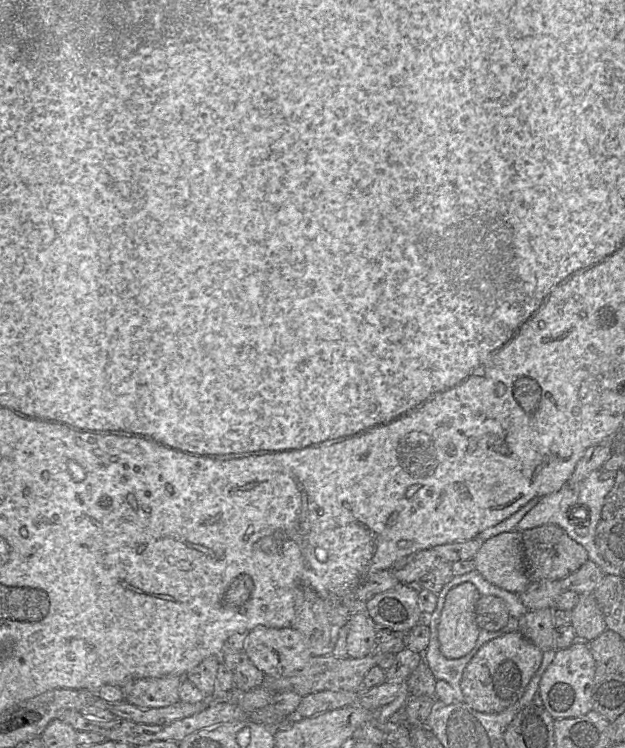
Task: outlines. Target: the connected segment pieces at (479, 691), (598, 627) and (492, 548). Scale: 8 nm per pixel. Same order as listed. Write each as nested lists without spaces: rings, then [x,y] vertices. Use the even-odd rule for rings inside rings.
[[[518,631],[490,640],[477,651],[463,671],[460,687],[464,703],[485,714],[505,711],[522,697],[542,658],[543,651]]]
[[[593,594],[579,595],[577,605],[571,610],[571,625],[577,640],[586,643],[607,629],[603,613]]]
[[[503,532],[483,542],[474,557],[475,570],[488,582],[520,594],[529,585],[525,572],[522,533]]]

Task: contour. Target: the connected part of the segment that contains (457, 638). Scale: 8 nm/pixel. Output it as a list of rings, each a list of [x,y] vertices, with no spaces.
[[[470,582],[455,586],[446,595],[438,622],[439,647],[444,657],[459,659],[474,648],[480,631],[475,619],[479,597]]]

